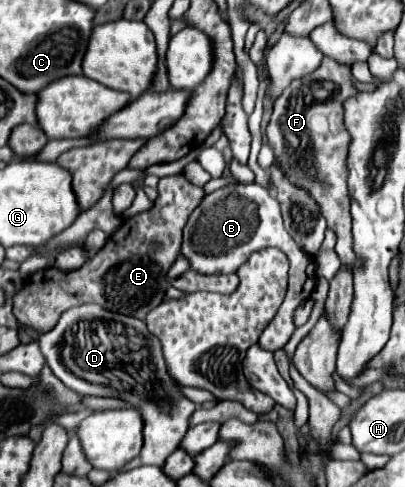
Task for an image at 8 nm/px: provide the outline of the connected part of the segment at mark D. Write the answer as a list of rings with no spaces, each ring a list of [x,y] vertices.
[[[81,305],[65,311],[53,331],[37,337],[41,353],[47,359],[53,373],[73,391],[85,397],[113,397],[133,405],[143,417],[143,449],[129,461],[123,469],[135,469],[141,465],[163,465],[165,459],[179,447],[185,431],[189,429],[189,419],[195,411],[195,403],[181,393],[181,385],[171,377],[159,339],[147,329],[147,323],[131,315],[121,315],[103,309],[101,305]]]

